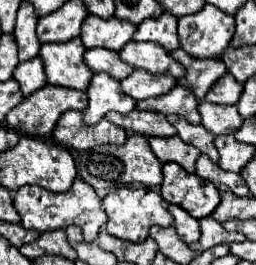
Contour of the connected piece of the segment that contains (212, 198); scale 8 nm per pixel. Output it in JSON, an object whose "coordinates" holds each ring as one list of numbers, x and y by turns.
{"coordinates":[[174,162,164,164,164,182,160,194,166,202,184,208,192,218,210,216,220,204,220,194,212,182,182,170,182,166]]}

